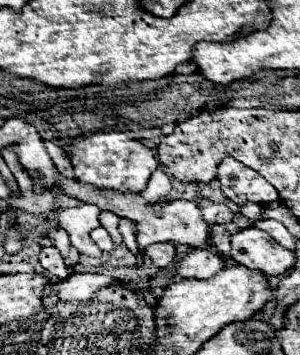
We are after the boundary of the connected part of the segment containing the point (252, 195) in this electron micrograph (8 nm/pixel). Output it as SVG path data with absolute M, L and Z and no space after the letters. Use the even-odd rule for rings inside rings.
M222 157L218 163L218 179L222 183L222 193L236 205L244 201L262 205L278 199L278 191L260 173L242 165L234 157Z

